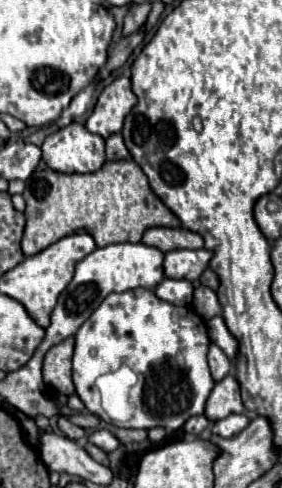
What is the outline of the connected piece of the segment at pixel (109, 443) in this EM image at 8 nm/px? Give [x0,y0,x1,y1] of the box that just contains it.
[87,430,119,452]

